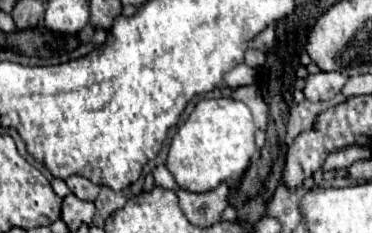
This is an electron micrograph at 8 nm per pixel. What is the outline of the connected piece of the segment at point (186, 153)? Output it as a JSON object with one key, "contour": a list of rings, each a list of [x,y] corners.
{"contour":[[[204,98],[172,136],[166,166],[182,190],[208,192],[222,182],[231,183],[244,175],[256,152],[254,134],[256,126],[244,102],[234,98]]]}

